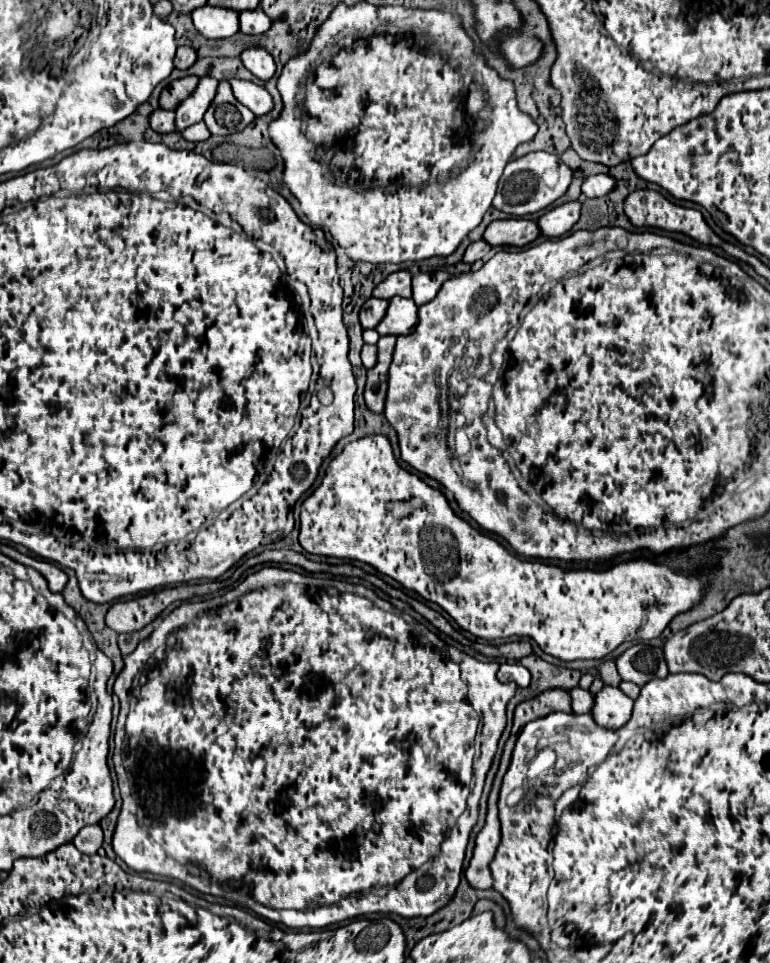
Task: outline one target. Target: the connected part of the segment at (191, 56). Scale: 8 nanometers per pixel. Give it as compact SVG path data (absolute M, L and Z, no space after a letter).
M180 46L180 48L176 50L176 56L174 56L174 66L184 70L184 68L190 68L194 60L196 60L194 48L190 48L190 46Z

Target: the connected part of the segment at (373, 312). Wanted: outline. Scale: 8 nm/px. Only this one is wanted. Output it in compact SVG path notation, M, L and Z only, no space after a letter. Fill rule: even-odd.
M368 298L360 310L360 324L362 328L376 328L380 324L380 320L384 318L386 314L386 308L388 308L388 302L386 300L380 300L380 298Z

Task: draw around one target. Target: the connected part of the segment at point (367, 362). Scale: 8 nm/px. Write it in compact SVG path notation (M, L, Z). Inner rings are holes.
M364 344L364 348L362 348L362 364L364 364L364 368L372 368L376 364L376 360L378 360L376 346Z

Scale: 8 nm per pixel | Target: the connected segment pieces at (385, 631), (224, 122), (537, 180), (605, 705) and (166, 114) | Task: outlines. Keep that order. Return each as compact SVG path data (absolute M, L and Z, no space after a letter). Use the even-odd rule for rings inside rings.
M278 568L278 582L280 582L280 584L268 584L268 588L254 588L254 590L252 590L252 592L242 592L242 594L240 594L240 596L234 596L234 594L232 594L232 592L230 592L230 596L218 596L218 598L214 598L214 600L208 600L208 602L210 602L210 610L208 610L208 612L206 612L206 608L208 608L208 602L184 602L184 604L182 604L182 606L178 606L178 608L176 608L176 610L172 610L172 612L170 612L170 614L168 614L168 616L166 616L166 618L162 618L162 622L160 622L160 626L158 626L158 628L156 628L156 630L154 630L154 632L152 632L152 634L150 634L150 636L148 636L148 638L146 638L146 640L142 640L142 642L140 642L140 644L138 644L138 648L136 648L136 650L134 650L134 652L132 652L132 654L128 654L128 656L124 656L124 668L122 668L122 672L120 672L120 674L118 674L118 678L116 678L116 682L114 682L114 694L116 694L116 696L118 696L118 698L120 698L120 716L118 716L118 724L116 724L116 734L114 734L114 740L116 740L116 752L114 752L114 766L118 766L118 764L120 764L120 762L126 762L126 770L128 770L128 778L130 778L130 782L132 782L132 794L130 794L130 792L129 792L129 794L128 794L128 796L125 796L125 794L124 794L124 796L122 796L122 810L120 810L120 816L118 816L118 822L116 822L116 828L114 828L114 836L112 836L112 846L114 846L114 852L116 852L116 854L118 854L118 856L120 856L120 858L122 858L122 860L124 860L124 862L126 862L126 864L128 864L128 866L130 866L130 868L132 868L132 870L136 870L136 872L152 872L152 874L158 874L158 876L166 876L166 878L174 878L174 880L180 880L180 882L184 882L184 868L186 868L186 870L188 870L188 874L192 874L192 876L198 876L198 878L200 878L200 880L202 880L202 882L204 882L204 884L206 884L206 886L208 886L208 890L204 890L204 892L206 892L206 894L212 894L212 896L226 896L226 894L242 894L242 896L250 896L250 898L254 898L254 900L256 900L256 902L260 902L260 904L264 904L264 906L270 906L270 908L278 908L278 910L280 910L280 908L294 908L294 910L308 910L308 908L314 908L314 910L308 910L308 912L296 912L296 928L326 928L326 926L330 926L330 924L338 924L338 922L344 922L344 920L352 920L352 918L358 918L358 916L366 916L366 914L376 914L376 912L386 912L386 914L398 914L398 916L404 916L404 918L416 918L416 916L430 916L430 914L434 914L434 912L436 912L436 910L440 910L440 908L444 908L444 906L446 906L446 904L448 904L448 902L450 902L450 898L452 898L452 896L454 896L454 892L456 892L456 888L458 888L458 882L460 882L460 874L462 874L462 862L464 862L464 858L465 858L465 852L466 852L466 848L467 848L467 845L468 845L468 842L469 842L469 838L470 838L470 834L471 834L471 831L472 831L472 829L473 829L473 827L474 827L474 826L475 826L475 824L476 824L476 823L477 823L477 820L478 820L478 810L479 810L479 801L480 801L480 798L481 798L481 795L482 795L482 792L483 792L483 788L484 788L484 784L485 784L485 779L486 779L486 775L487 775L487 773L488 773L488 771L489 771L489 769L490 769L490 767L491 767L491 765L492 765L492 762L493 762L493 758L494 758L494 756L495 756L495 754L496 754L496 751L497 751L497 747L498 747L498 742L499 742L499 740L500 740L500 737L501 737L501 736L502 736L502 730L504 730L504 726L506 726L506 704L508 704L508 700L510 700L510 698L512 698L512 696L514 696L514 692L516 692L516 684L512 684L512 682L508 682L508 684L502 684L502 682L498 682L498 678L496 678L496 672L498 672L498 662L480 662L480 660L476 660L476 658L472 658L472 656L468 656L468 654L464 654L464 652L460 652L460 650L456 650L456 648L450 648L450 658L452 658L452 660L456 660L456 662L452 662L452 660L450 660L450 658L448 658L448 656L446 656L446 652L444 652L444 650L440 650L440 648L436 648L436 646L434 646L434 644L432 644L432 642L430 642L430 640L428 640L428 638L422 638L422 636L418 636L418 634L416 634L416 632L414 632L414 630L412 630L412 626L410 626L410 624L408 624L408 622L406 622L406 620L404 620L404 618L400 618L400 616L396 616L396 614L392 614L392 612L384 612L384 610L382 610L382 608L378 608L378 606L376 606L376 604L374 604L374 602L372 602L372 600L370 600L370 598L364 598L364 596L358 596L358 594L354 594L354 592L352 592L352 584L346 584L346 582L340 582L340 580L328 580L328 578L314 578L314 576L304 576L304 582L290 582L290 580L294 580L294 572L292 572L292 570L282 570L282 568ZM142 668L144 668L144 672L142 672L142 674L140 674L140 678L138 678L138 686L136 686L136 688L132 688L132 696L130 696L130 712L128 712L128 692L130 692L130 686L132 686L132 680L134 680L134 678L136 678L136 674L138 674L138 672L140 672L140 670L142 670ZM478 720L480 720L480 726L481 726L481 747L480 747L480 755L479 755L479 758L478 758L478 759L475 759L475 761L474 761L474 764L473 764L473 775L472 775L472 760L474 760L474 736L476 736L476 728L478 728ZM136 800L142 800L142 804L144 804L144 816L148 816L148 820L146 820L146 826L144 826L144 822L142 822L142 810L140 810L140 808L138 808L138 804L136 804Z
M222 80L218 84L212 104L208 106L204 114L204 122L208 130L220 136L234 134L234 132L240 132L252 120L254 120L254 114L234 98L230 84Z
M530 152L520 158L512 158L498 184L498 192L494 196L494 206L506 214L514 216L526 216L534 214L538 210L544 210L554 200L558 200L570 186L574 174L572 168L568 168L564 162L560 162L550 152Z
M604 686L594 696L590 714L598 726L608 730L618 730L630 720L632 706L634 706L634 700L628 698L620 688Z
M156 108L150 114L150 128L156 130L158 134L166 134L166 132L174 132L174 110L164 110L164 108Z

